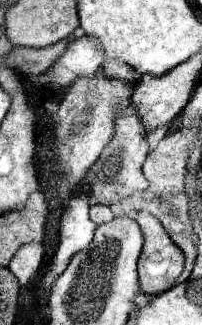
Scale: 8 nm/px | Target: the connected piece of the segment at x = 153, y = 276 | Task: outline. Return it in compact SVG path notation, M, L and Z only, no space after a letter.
M139 211L135 213L135 221L139 221L139 227L143 229L145 235L145 245L143 245L143 253L139 257L139 287L143 293L155 297L167 289L171 289L177 281L177 277L183 271L183 263L185 263L185 255L183 251L171 241L169 233L163 229L161 221L157 217L153 217L147 211Z

